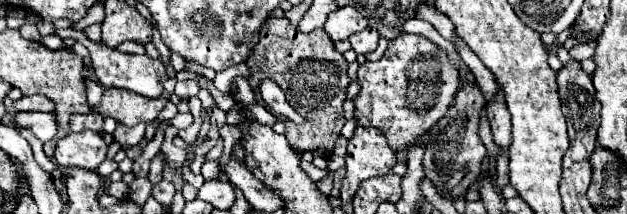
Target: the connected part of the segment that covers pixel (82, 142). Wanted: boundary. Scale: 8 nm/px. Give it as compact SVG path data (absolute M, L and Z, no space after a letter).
M84 130L78 134L68 134L62 138L56 146L54 160L60 168L84 168L84 170L96 170L108 152L108 144L104 142L102 134Z

